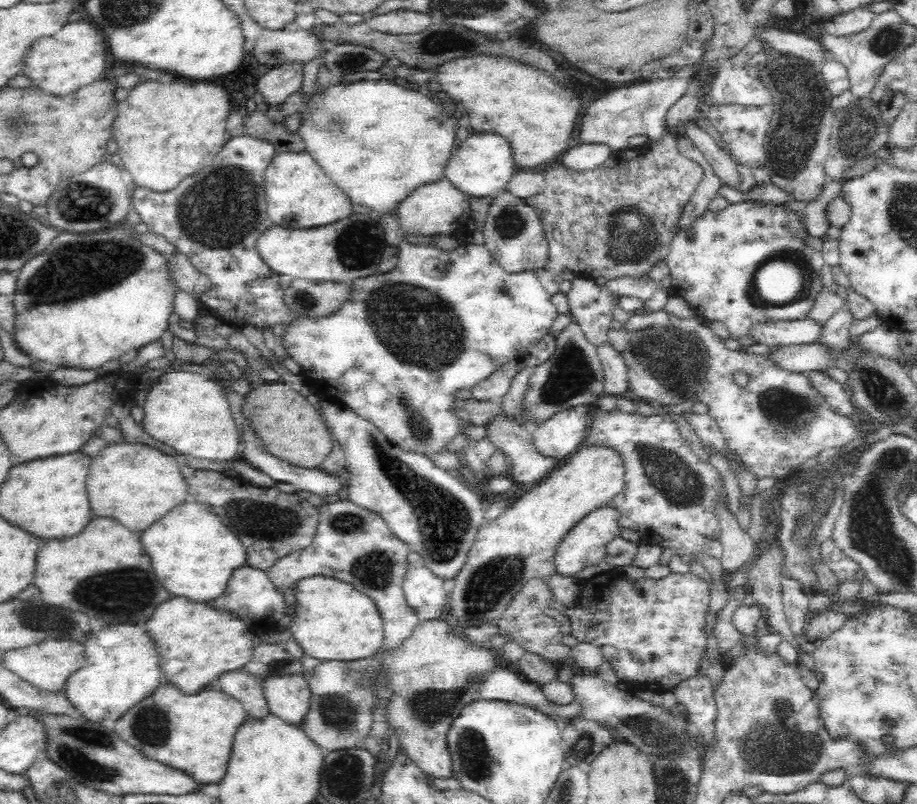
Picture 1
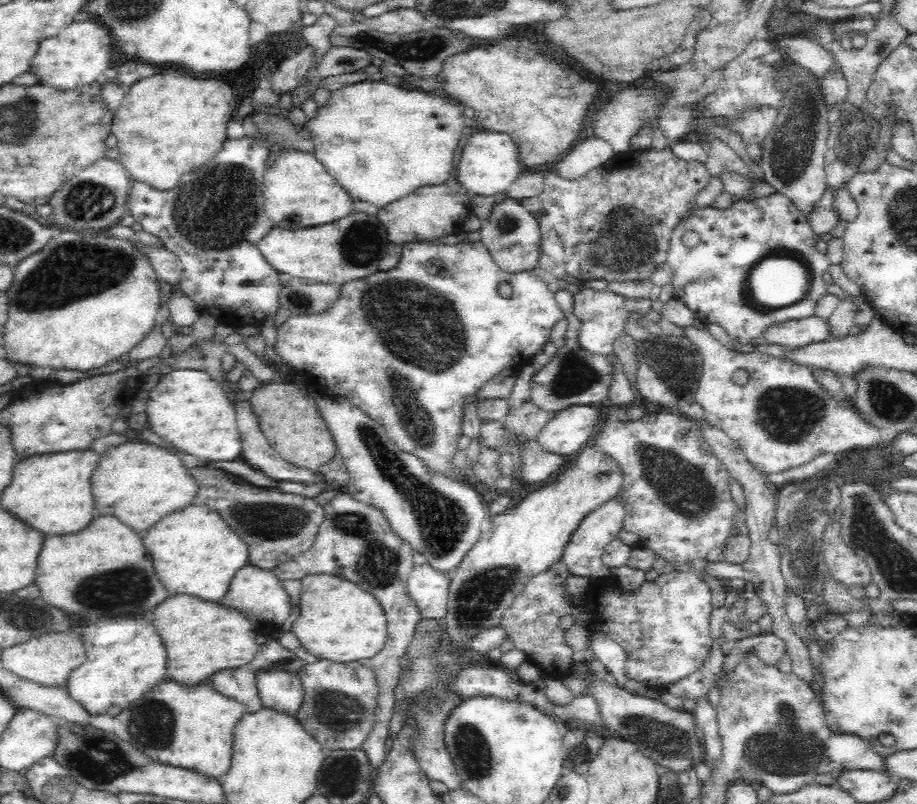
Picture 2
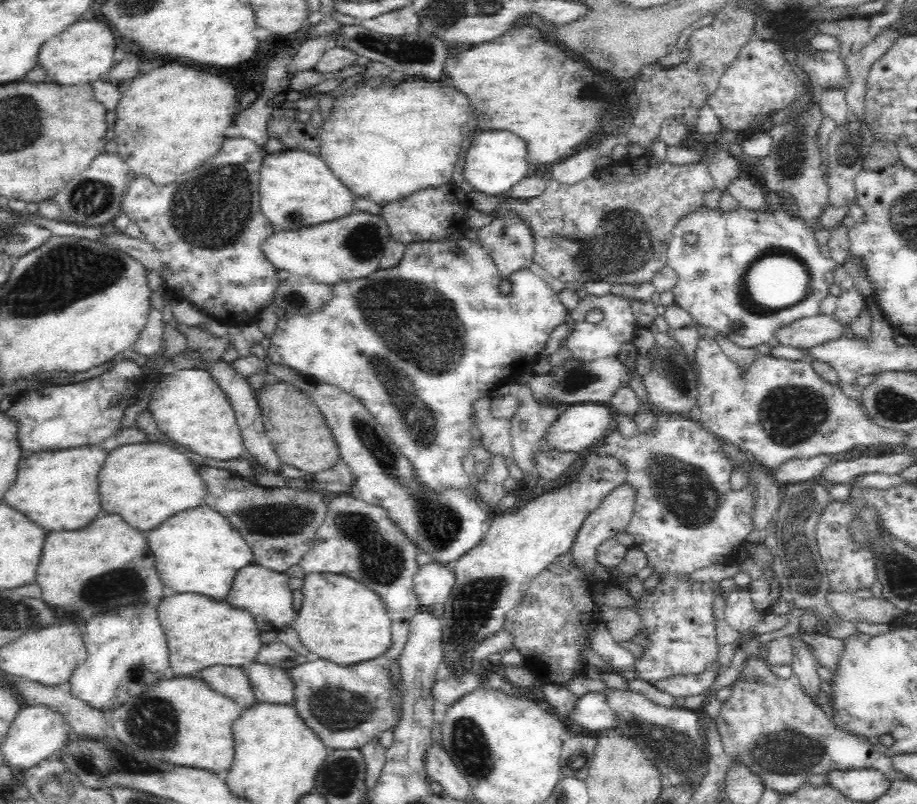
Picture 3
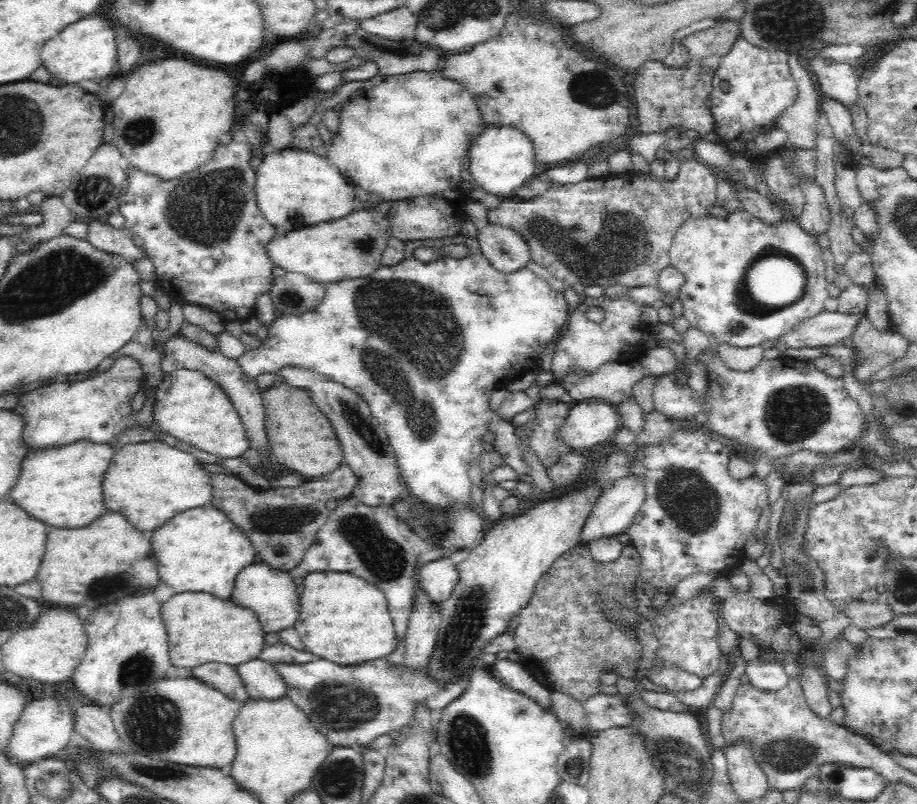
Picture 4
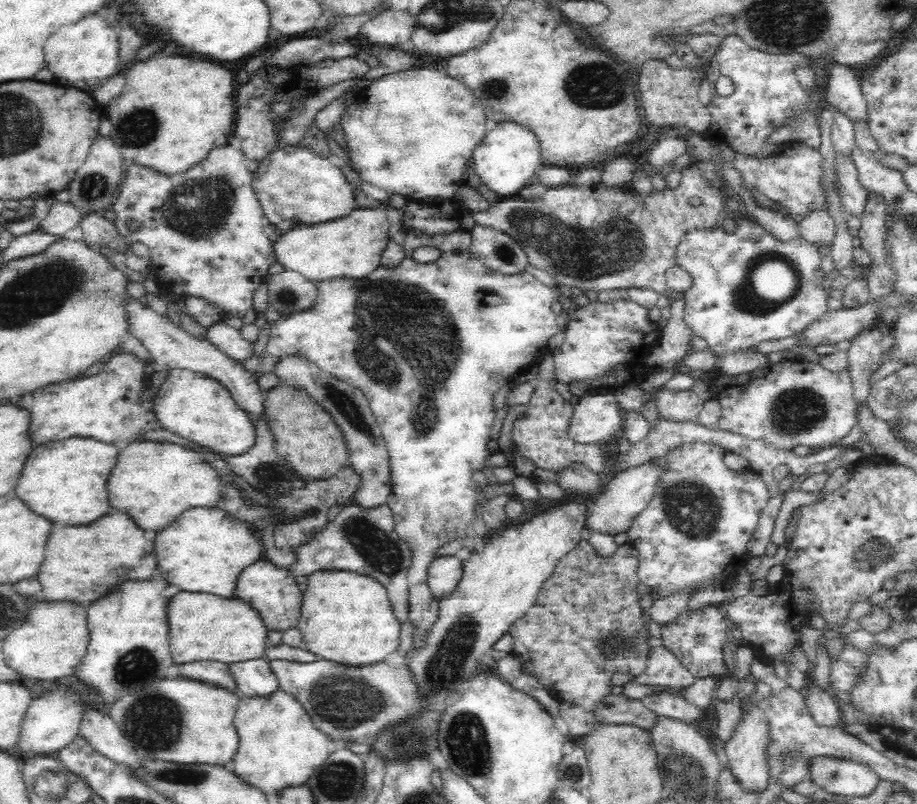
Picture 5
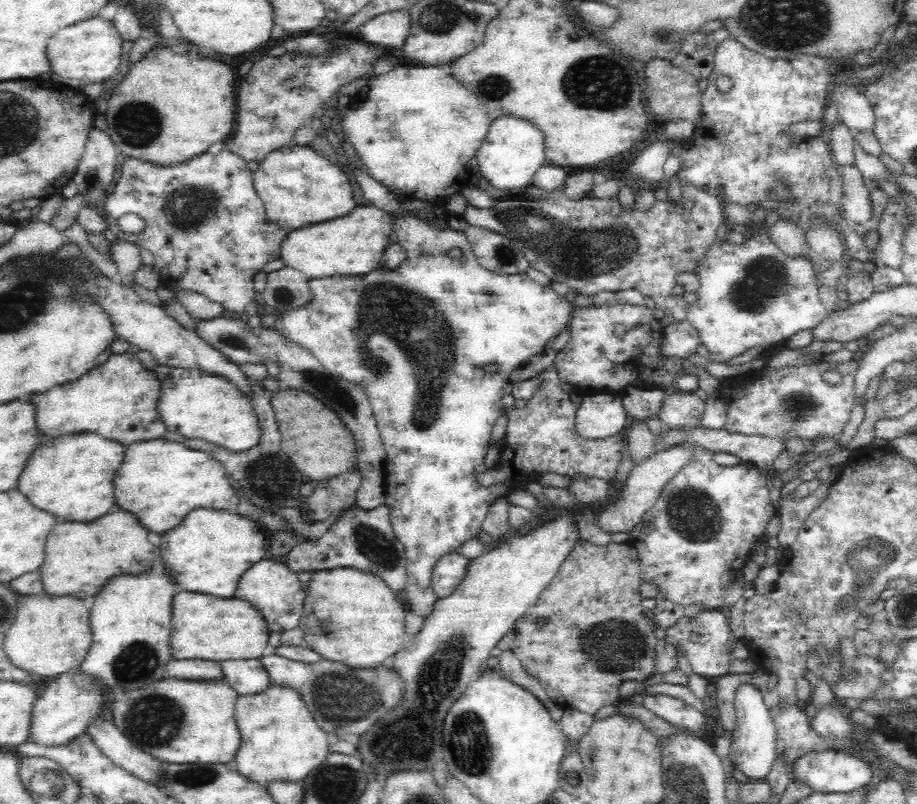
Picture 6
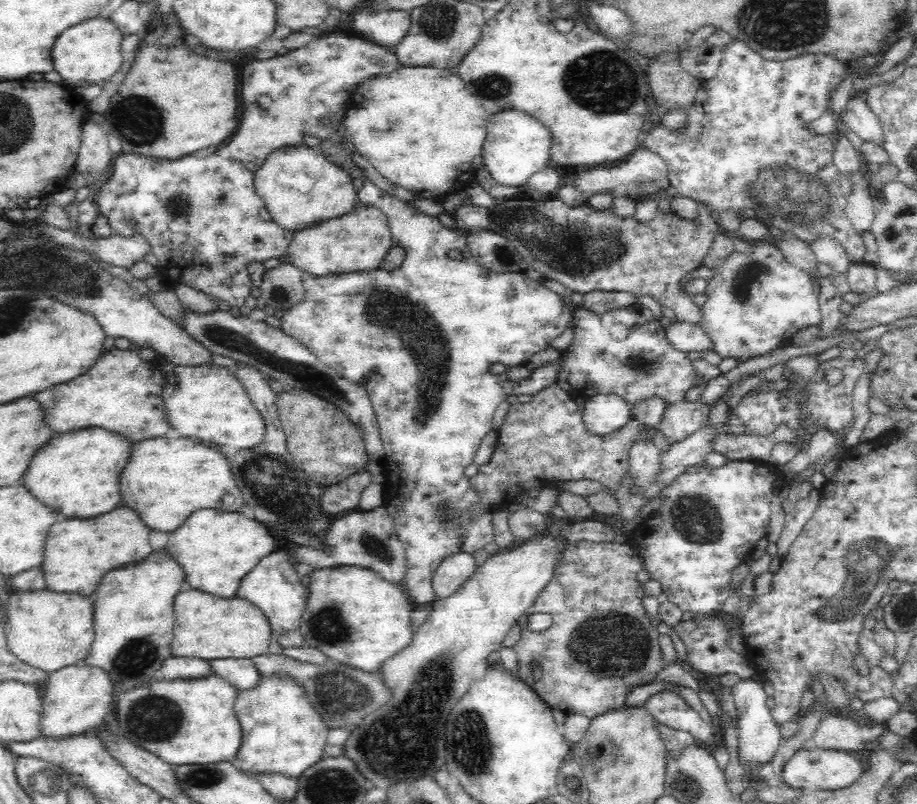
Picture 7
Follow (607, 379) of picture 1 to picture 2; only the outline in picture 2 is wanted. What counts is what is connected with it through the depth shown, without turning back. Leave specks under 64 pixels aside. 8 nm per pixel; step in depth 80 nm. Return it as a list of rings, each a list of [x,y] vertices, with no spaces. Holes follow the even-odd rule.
[[[613,352],[606,353],[605,357],[611,366],[611,379],[608,385],[606,404],[618,406],[636,404],[636,392],[632,383],[628,381],[628,376],[624,372],[624,366],[620,364],[620,360]]]

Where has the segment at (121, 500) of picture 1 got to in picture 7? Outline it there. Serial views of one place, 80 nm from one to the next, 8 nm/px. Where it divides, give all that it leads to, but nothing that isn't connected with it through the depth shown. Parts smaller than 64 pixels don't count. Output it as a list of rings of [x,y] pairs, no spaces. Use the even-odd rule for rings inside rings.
[[[160,437],[132,444],[128,464],[124,466],[124,470],[120,474],[120,480],[118,480],[120,496],[122,496],[120,504],[132,508],[151,531],[158,530],[158,532],[168,533],[176,530],[198,508],[214,508],[236,512],[242,506],[243,496],[240,494],[238,486],[236,486],[236,481],[232,478],[230,466],[216,452],[217,450],[194,444],[192,440],[186,440],[186,438]]]

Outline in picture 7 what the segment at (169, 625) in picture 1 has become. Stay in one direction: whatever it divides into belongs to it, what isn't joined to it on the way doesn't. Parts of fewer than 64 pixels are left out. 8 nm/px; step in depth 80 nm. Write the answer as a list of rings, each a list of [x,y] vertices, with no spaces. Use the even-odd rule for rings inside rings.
[[[197,590],[180,591],[173,600],[175,615],[171,653],[174,657],[206,661],[264,655],[272,630],[267,616],[255,604],[238,598],[220,598]]]

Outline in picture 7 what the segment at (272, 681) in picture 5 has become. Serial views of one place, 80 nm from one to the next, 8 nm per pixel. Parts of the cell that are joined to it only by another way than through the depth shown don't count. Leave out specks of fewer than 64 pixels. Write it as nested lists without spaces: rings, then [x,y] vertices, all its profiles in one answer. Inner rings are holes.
[[[248,658],[212,660],[214,673],[232,685],[238,693],[255,690],[264,678],[254,661]]]

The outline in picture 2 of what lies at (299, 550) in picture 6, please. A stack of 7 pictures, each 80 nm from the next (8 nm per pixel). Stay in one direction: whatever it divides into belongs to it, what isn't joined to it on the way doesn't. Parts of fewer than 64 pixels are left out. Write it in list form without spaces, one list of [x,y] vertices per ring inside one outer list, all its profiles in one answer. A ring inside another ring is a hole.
[[[344,491],[324,504],[323,511],[324,518],[314,544],[308,550],[277,564],[271,568],[271,571],[282,582],[300,580],[304,576],[316,574],[340,576],[344,580],[357,584],[364,592],[369,592],[380,603],[387,620],[384,646],[376,656],[358,661],[358,665],[372,670],[376,677],[376,689],[378,689],[372,730],[361,746],[376,772],[385,759],[384,746],[388,741],[388,726],[392,720],[394,700],[396,700],[394,690],[398,686],[398,679],[402,676],[400,656],[408,649],[408,644],[412,642],[414,632],[421,620],[420,611],[409,599],[406,588],[406,581],[414,564],[412,555],[415,550],[392,530],[382,512],[368,504],[357,502]]]

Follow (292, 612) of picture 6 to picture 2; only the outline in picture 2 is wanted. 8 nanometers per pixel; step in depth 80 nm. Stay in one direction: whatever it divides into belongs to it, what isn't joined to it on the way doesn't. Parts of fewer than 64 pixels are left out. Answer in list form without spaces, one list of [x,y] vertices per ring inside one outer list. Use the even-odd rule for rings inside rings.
[[[250,564],[239,568],[230,581],[230,588],[218,601],[222,606],[241,612],[253,624],[268,622],[268,624],[282,624],[290,614],[291,602],[281,580],[278,580],[271,570],[262,570]]]

